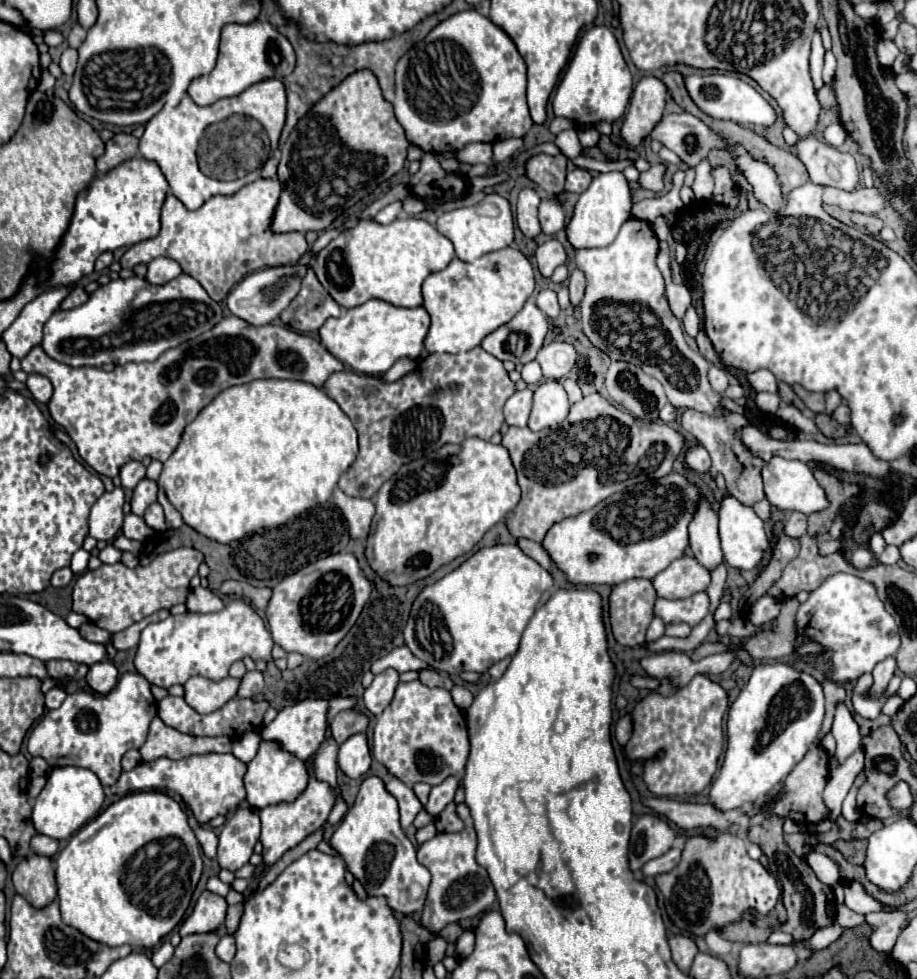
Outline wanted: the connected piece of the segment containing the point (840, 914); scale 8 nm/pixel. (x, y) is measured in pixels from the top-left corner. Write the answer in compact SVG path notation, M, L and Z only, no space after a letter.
M839 904L835 922L841 924L841 926L859 926L859 924L865 922L865 918L863 918L863 914L857 914L857 912L849 910L845 904Z

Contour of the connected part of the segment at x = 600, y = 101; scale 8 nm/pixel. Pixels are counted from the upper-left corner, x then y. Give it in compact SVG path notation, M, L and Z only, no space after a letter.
M593 26L581 36L577 50L557 86L553 98L553 112L555 116L571 118L577 124L577 128L593 126L599 120L613 122L625 114L631 92L631 72L625 64L625 58L615 36L605 26Z

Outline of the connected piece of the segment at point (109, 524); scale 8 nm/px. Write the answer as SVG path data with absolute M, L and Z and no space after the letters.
M115 488L113 492L105 492L91 508L89 516L89 534L97 540L111 542L123 524L123 490Z

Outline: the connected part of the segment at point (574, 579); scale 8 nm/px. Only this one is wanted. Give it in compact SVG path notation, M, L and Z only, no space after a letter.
M667 474L659 480L641 482L627 492L613 494L611 498L597 504L593 510L581 512L573 518L563 518L555 522L543 540L543 548L547 550L549 558L557 564L557 568L567 576L569 584L607 584L615 586L619 582L631 578L649 578L653 580L665 566L669 566L675 558L683 556L689 538L687 526L697 510L701 490L691 484L683 474Z

